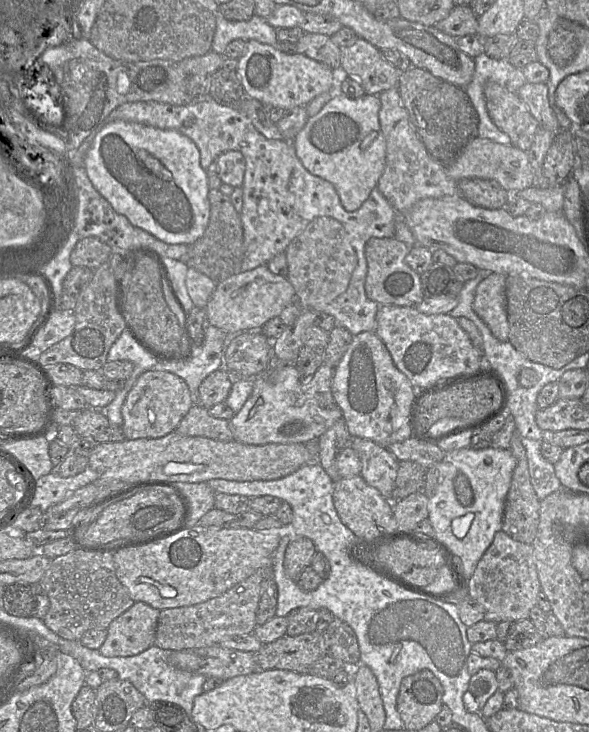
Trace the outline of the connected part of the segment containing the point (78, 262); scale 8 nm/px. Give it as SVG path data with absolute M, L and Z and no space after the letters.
M86 237L76 243L70 254L70 261L72 266L95 270L104 264L112 253L111 247L97 237Z

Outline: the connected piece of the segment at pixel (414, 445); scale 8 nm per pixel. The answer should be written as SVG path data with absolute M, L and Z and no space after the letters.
M414 438L396 442L387 447L399 462L412 461L426 469L441 462L445 452L434 442L426 442Z

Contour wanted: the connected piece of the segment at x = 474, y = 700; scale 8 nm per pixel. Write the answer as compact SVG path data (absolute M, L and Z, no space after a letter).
M481 669L471 676L467 691L463 695L465 709L470 713L480 713L487 700L498 690L494 671Z

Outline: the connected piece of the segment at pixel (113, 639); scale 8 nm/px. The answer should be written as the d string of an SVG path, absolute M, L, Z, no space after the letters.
M134 602L110 623L99 652L107 657L128 657L145 651L154 645L159 613L144 602Z

